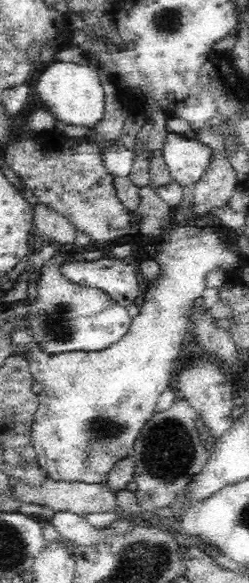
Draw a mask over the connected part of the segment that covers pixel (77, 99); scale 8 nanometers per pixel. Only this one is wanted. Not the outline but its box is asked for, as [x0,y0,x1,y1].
[34,62,104,127]

